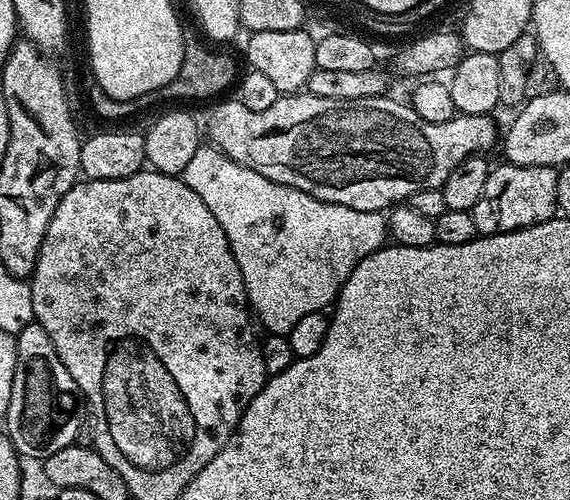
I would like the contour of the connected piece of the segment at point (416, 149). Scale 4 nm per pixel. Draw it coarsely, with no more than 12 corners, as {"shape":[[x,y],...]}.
{"shape":[[218,101],[207,138],[307,196],[385,212],[489,152],[490,115]]}

